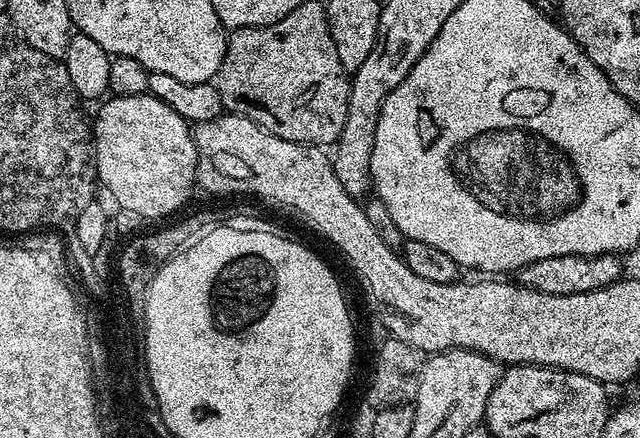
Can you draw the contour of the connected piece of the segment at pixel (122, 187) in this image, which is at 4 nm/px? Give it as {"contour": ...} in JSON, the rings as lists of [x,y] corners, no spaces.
{"contour":[[[148,92],[108,100],[100,103],[101,111],[91,122],[100,185],[113,193],[123,209],[141,218],[175,213],[197,181],[197,149],[190,123],[182,122],[179,112],[171,112],[163,100]]]}

